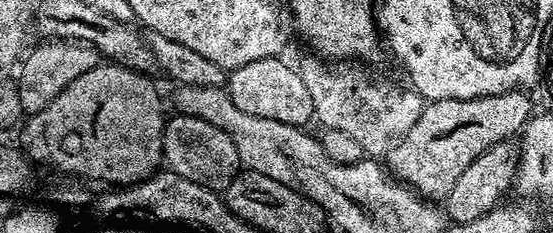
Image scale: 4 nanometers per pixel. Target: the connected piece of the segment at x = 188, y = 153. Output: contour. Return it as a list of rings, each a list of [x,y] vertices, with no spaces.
[[[175,114],[175,119],[167,118],[162,133],[162,153],[164,163],[171,171],[188,181],[198,183],[202,187],[213,188],[239,174],[240,164],[236,145],[232,145],[232,137],[224,133],[216,125],[204,121],[199,115]]]

